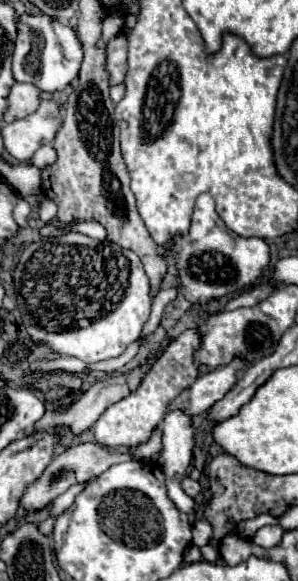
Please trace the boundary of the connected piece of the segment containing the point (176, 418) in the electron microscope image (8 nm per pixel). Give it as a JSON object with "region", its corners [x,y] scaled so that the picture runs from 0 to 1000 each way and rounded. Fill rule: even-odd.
{"region":[[[577,707],[544,725],[544,780],[530,790],[530,800],[557,821],[557,842],[577,866],[611,883],[644,883],[658,873],[658,862],[631,855],[604,828],[617,824],[638,793],[644,793],[644,773],[651,773],[651,749],[644,749],[644,721],[611,707]]]}

